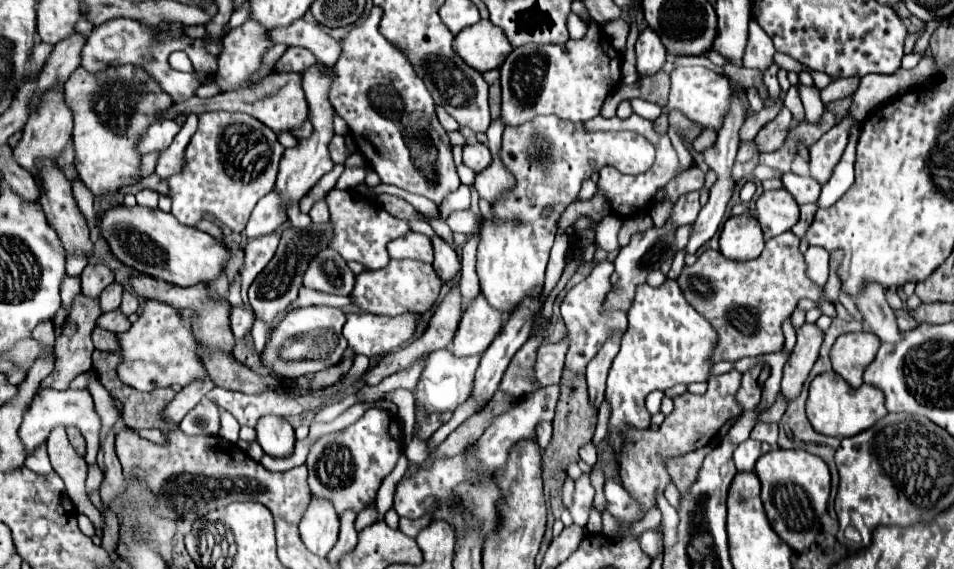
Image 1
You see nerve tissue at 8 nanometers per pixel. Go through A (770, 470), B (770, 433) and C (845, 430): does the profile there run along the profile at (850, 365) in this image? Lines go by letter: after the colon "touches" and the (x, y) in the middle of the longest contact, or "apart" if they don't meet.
A: apart
B: apart
C: touches (846, 380)

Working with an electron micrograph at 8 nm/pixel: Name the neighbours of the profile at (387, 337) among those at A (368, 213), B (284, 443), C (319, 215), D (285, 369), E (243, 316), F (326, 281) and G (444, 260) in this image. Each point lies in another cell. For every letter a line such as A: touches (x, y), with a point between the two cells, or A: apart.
A: apart
B: apart
C: apart
D: touches (342, 330)
E: apart
F: apart
G: apart

